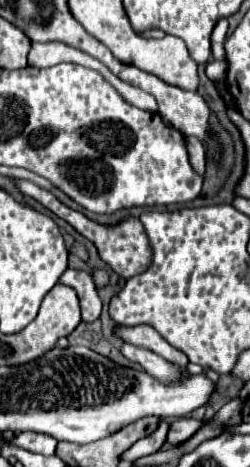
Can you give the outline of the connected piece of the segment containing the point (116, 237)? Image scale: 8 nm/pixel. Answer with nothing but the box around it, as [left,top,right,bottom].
[16,180,150,278]

